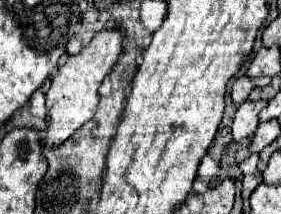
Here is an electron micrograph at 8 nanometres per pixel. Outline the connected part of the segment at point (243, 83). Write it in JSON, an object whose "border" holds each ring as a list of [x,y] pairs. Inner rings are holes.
{"border":[[[240,77],[240,79],[236,79],[234,85],[232,85],[232,91],[230,91],[234,105],[238,107],[240,103],[244,103],[244,101],[248,99],[248,95],[252,93],[252,89],[254,89],[254,83],[252,83],[250,77]]]}

